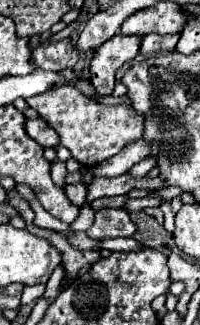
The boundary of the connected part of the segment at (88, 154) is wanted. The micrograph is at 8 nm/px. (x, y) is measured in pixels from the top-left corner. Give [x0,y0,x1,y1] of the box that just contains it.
[26,88,142,166]

